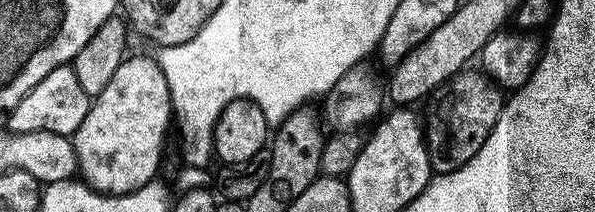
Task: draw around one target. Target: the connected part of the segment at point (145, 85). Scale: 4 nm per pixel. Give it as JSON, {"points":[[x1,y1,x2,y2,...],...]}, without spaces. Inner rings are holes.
{"points":[[128,55,117,74,109,81,109,86,91,102,85,122,73,133,75,153,79,158,81,176,90,182,95,191,109,196,120,196,126,192,136,192,141,186,156,179,159,163,163,160,163,143,167,140,167,127,173,124,173,107,167,79,159,69,158,59,147,56]]}

